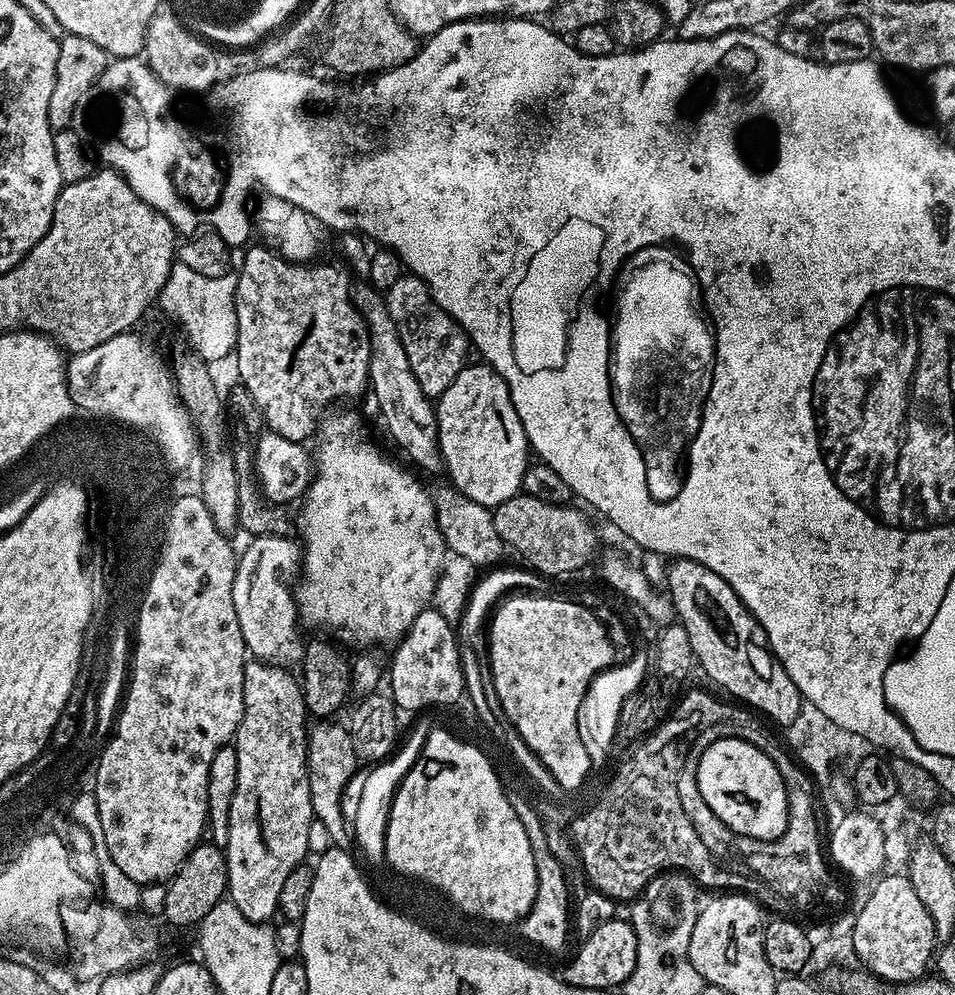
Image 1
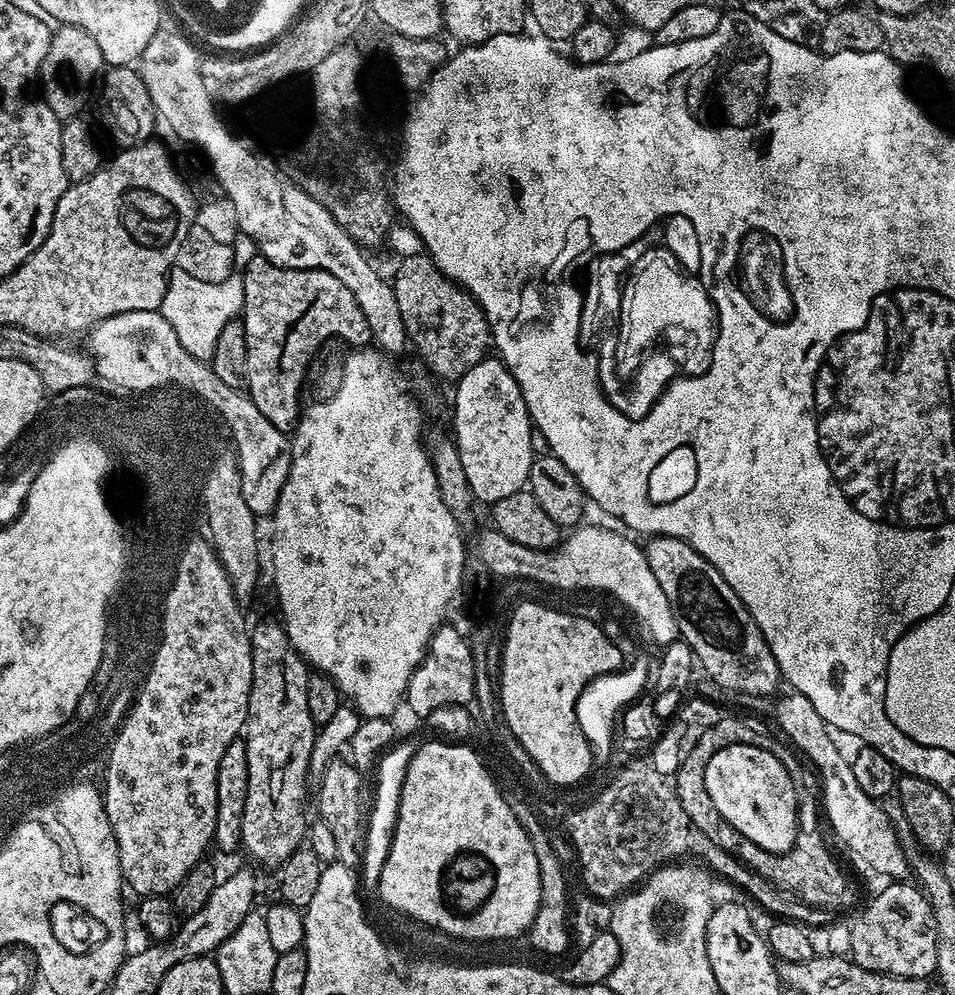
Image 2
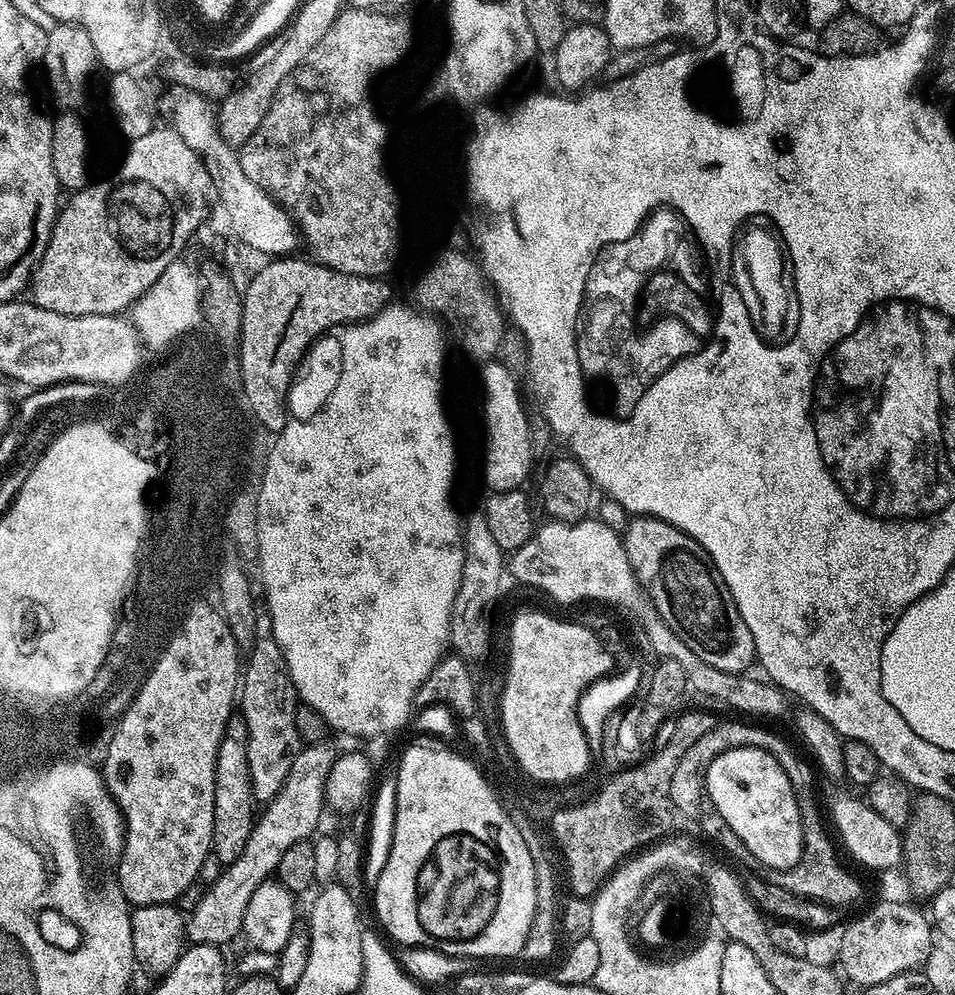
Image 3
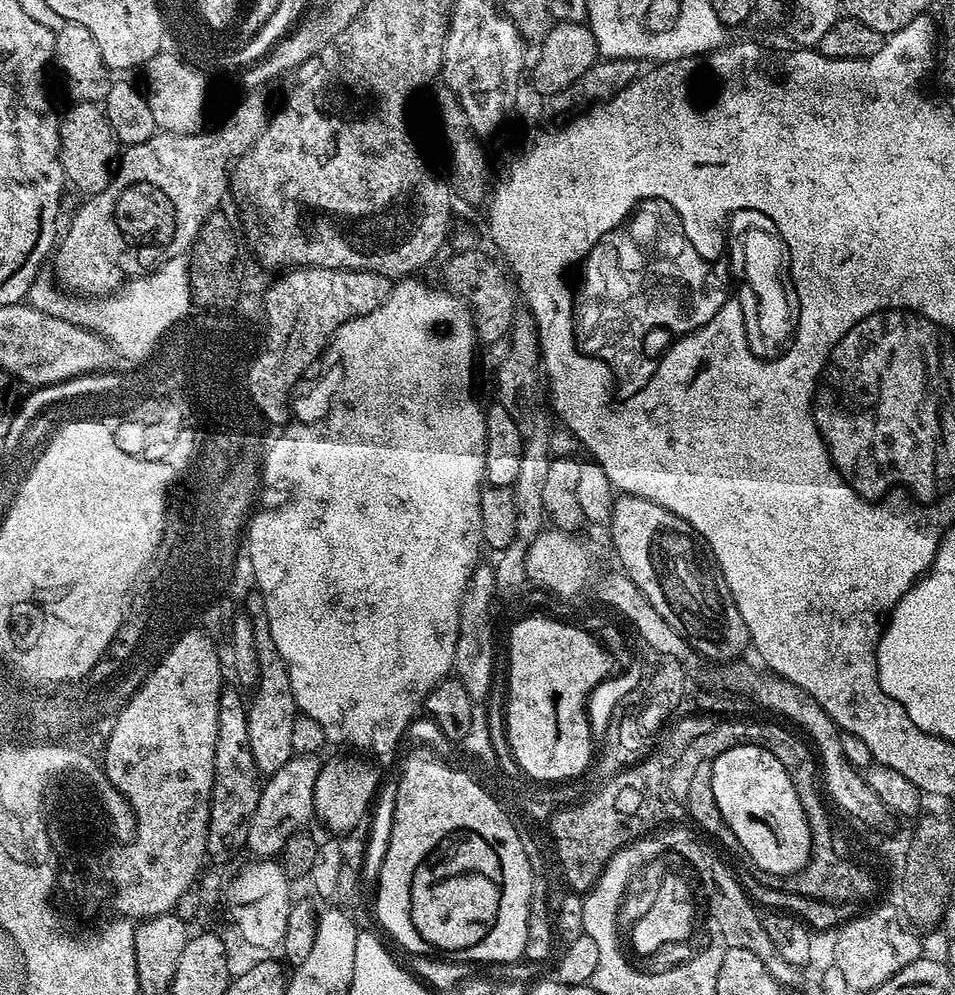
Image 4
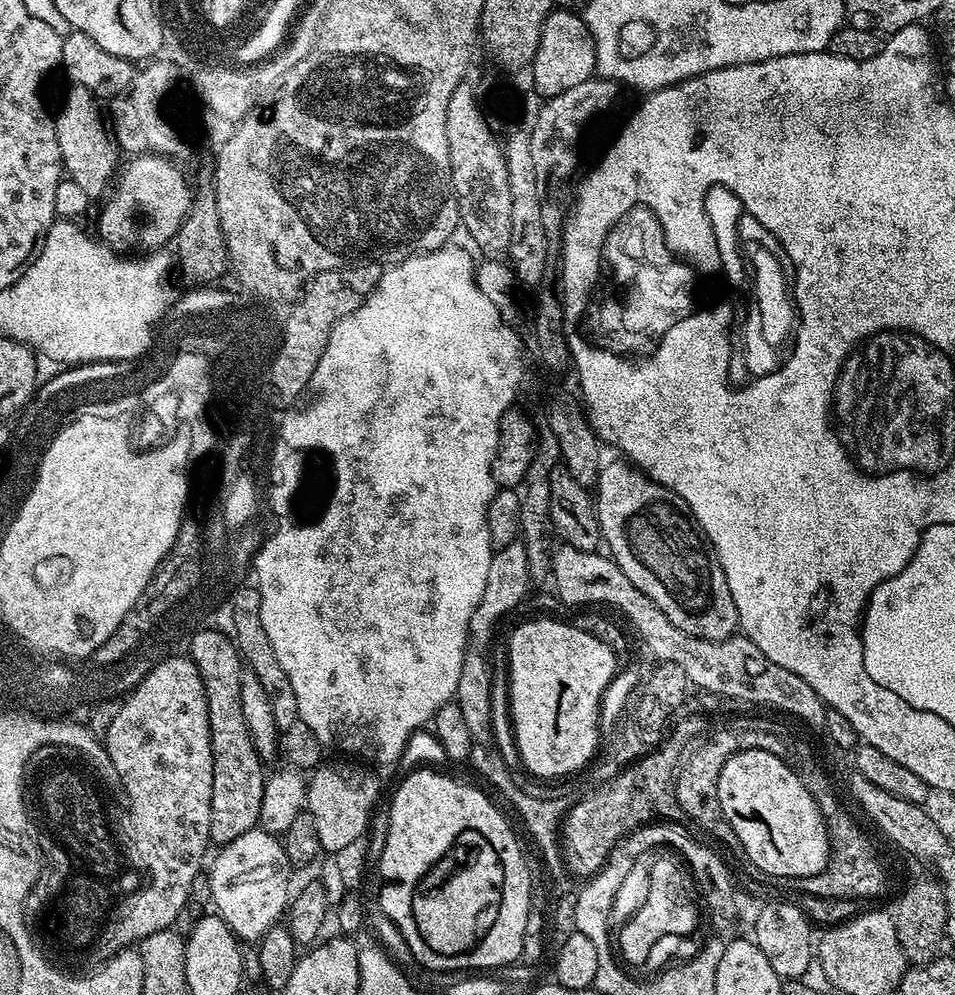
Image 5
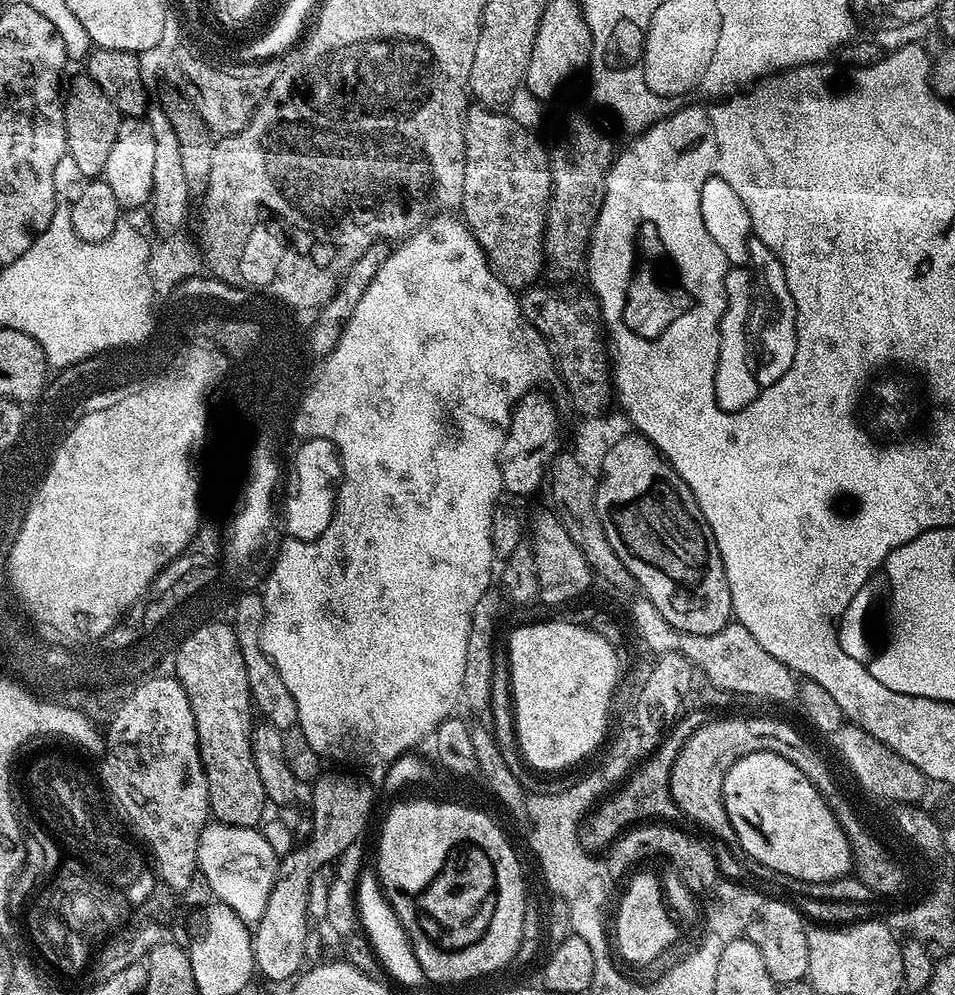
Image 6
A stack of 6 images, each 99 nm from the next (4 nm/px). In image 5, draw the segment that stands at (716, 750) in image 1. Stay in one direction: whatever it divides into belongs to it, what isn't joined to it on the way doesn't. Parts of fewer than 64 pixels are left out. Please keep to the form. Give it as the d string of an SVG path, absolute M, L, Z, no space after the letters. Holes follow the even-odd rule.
M746 748L722 766L718 778L722 814L738 834L755 871L782 876L815 876L828 862L828 834L819 806L785 757Z

